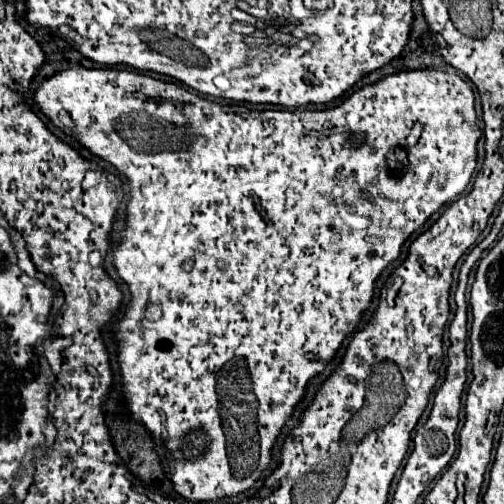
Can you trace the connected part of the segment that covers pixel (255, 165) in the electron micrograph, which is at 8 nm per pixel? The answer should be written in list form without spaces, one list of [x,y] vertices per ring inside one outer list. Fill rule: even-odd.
[[[70,67],[46,79],[34,93],[34,103],[40,111],[54,123],[60,109],[68,111],[72,123],[78,129],[78,143],[82,143],[92,155],[114,165],[126,179],[130,187],[130,199],[126,207],[126,229],[120,235],[120,243],[112,253],[112,265],[130,289],[130,303],[124,317],[112,327],[116,337],[118,367],[122,377],[122,393],[126,397],[128,417],[144,425],[150,433],[156,451],[162,459],[164,469],[174,491],[188,499],[190,503],[218,501],[224,497],[238,497],[256,485],[258,479],[266,475],[272,463],[270,451],[282,433],[284,425],[294,413],[294,407],[304,401],[308,383],[320,375],[326,365],[336,357],[344,339],[354,333],[356,325],[362,321],[364,311],[372,303],[374,283],[384,273],[384,269],[398,259],[406,239],[418,231],[440,207],[458,197],[470,183],[476,169],[476,143],[482,137],[478,127],[478,115],[474,109],[474,91],[468,81],[452,71],[402,71],[388,75],[374,85],[366,85],[352,93],[346,101],[324,111],[252,111],[246,105],[222,105],[196,95],[182,85],[160,81],[150,75],[124,71],[124,69],[86,69]],[[414,123],[422,125],[420,139],[410,147],[408,135]],[[356,177],[356,183],[364,183],[364,193],[368,193],[374,205],[374,225],[364,231],[354,231],[334,211],[330,211],[330,201],[326,193],[332,191],[332,181]],[[148,305],[158,305],[164,315],[158,321],[148,321],[144,311]],[[224,401],[224,419],[220,417],[220,403]]]

